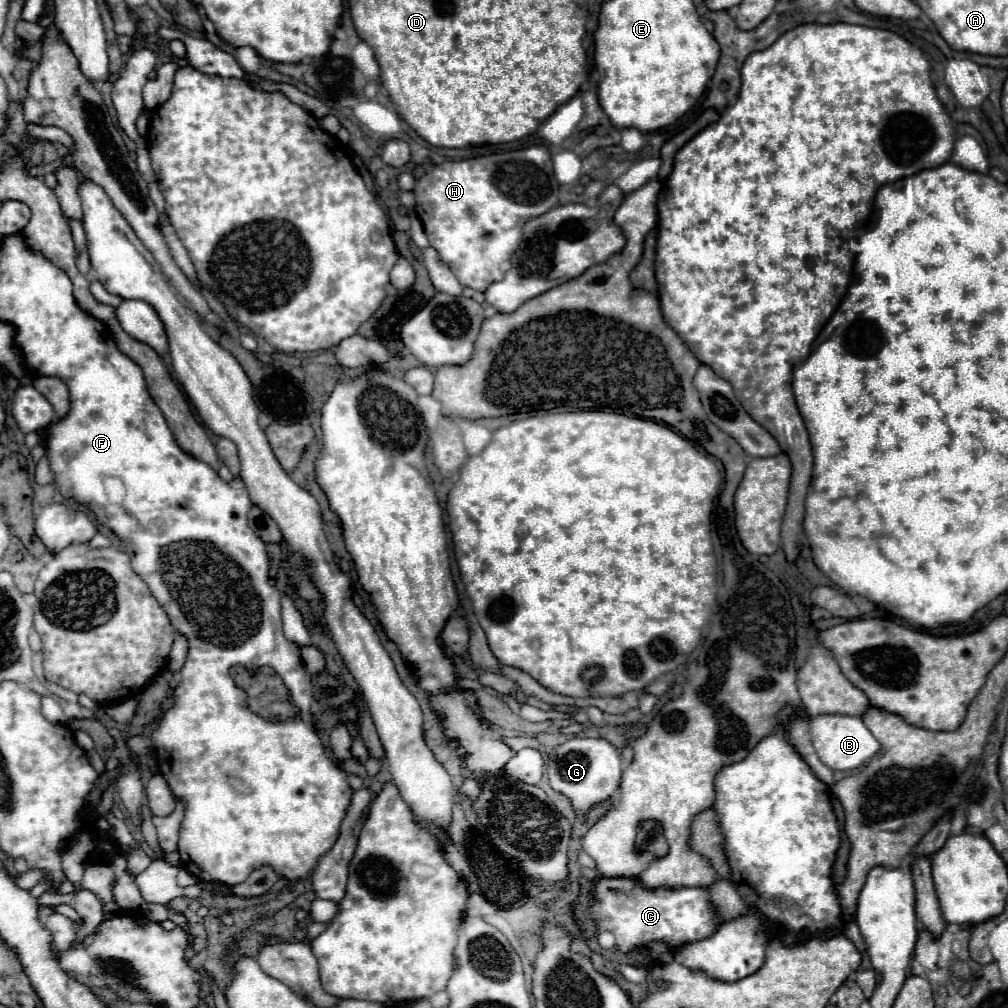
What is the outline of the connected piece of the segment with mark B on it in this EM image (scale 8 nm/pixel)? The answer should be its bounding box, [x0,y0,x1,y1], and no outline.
[810,715,880,771]

